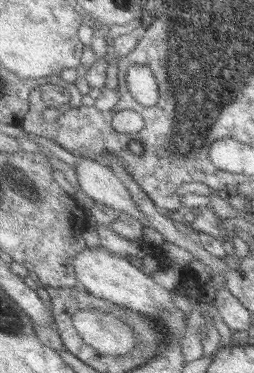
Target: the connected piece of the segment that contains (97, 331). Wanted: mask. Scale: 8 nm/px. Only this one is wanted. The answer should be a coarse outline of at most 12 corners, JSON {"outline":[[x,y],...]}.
{"outline":[[99,309],[79,311],[82,338],[123,357],[139,341],[127,322]]}

